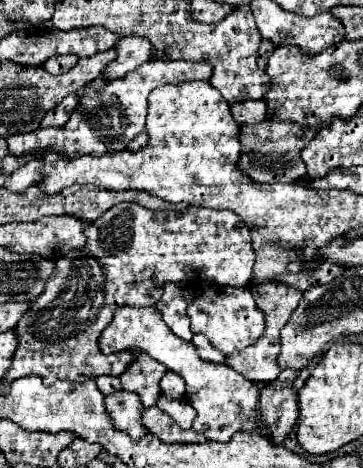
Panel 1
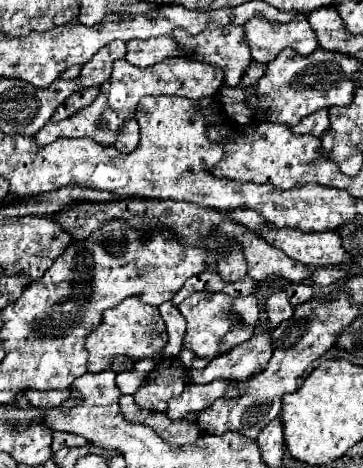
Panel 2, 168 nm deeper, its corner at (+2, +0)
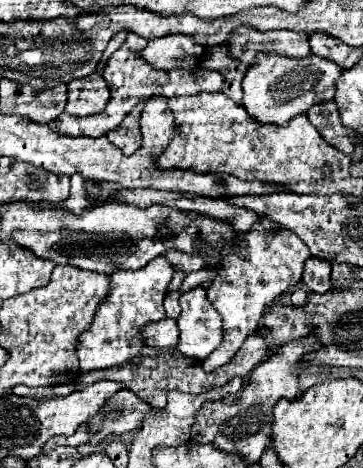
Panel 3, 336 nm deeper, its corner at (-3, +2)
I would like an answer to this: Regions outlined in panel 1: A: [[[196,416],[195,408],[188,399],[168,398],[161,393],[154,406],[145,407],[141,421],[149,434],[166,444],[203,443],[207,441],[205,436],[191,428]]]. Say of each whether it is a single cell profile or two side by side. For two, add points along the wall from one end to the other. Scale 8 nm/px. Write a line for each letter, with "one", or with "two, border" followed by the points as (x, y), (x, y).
A: two, border (155, 405), (167, 413), (180, 426), (190, 428)

